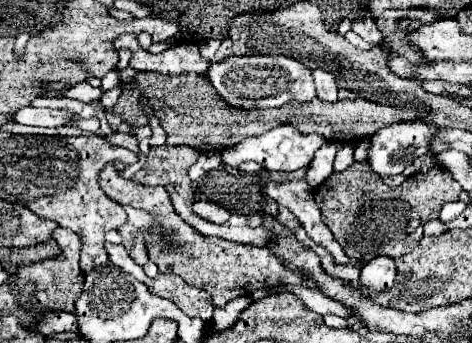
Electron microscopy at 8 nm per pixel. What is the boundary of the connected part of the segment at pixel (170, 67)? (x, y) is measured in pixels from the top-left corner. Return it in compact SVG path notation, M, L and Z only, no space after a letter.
M124 34L113 42L118 51L122 48L130 49L133 58L129 62L131 68L139 72L157 72L157 74L185 74L185 72L199 72L205 74L209 62L199 54L197 44L177 44L161 54L149 54L139 44L134 34Z

